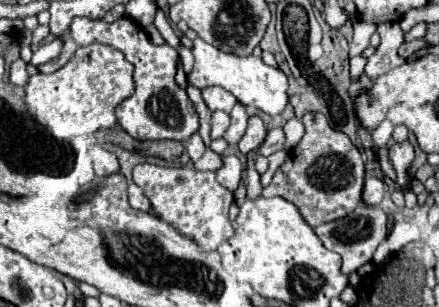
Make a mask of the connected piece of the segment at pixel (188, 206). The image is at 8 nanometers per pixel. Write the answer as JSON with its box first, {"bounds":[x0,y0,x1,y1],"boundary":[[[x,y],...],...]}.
{"bounds":[132,164,234,252],"boundary":[[[138,164],[132,178],[144,190],[154,214],[172,224],[182,236],[194,240],[202,252],[216,250],[234,234],[228,220],[228,208],[234,194],[216,182],[216,172],[200,172],[190,166],[170,168],[158,164]]]}

